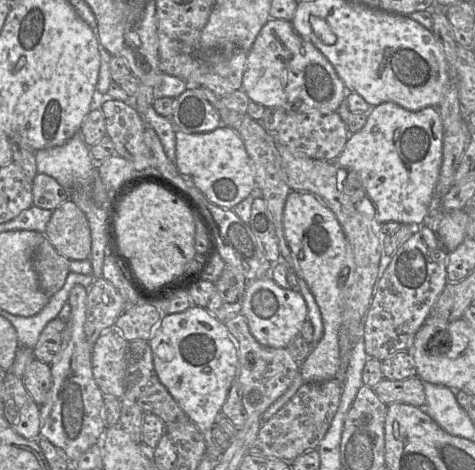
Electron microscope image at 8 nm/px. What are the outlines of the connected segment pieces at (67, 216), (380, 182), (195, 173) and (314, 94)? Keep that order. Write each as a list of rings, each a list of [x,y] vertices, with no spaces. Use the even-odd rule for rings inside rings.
[[[72,201],[53,210],[44,236],[68,260],[86,260],[91,255],[91,232],[87,217]]]
[[[385,102],[371,107],[365,126],[351,134],[337,158],[337,164],[360,176],[380,224],[397,222],[419,227],[434,206],[434,189],[442,165],[443,138],[443,125],[435,107],[413,112],[393,102]]]
[[[221,124],[203,133],[176,131],[176,166],[212,203],[233,209],[248,197],[256,186],[254,163],[244,142],[232,128]]]
[[[269,19],[257,35],[248,52],[241,89],[252,101],[265,107],[281,107],[287,112],[337,112],[348,94],[344,83],[322,52],[301,37],[290,21],[280,19]]]

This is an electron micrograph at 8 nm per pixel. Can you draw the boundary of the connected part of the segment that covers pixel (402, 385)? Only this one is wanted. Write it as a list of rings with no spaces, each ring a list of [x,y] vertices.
[[[417,376],[405,380],[384,378],[373,389],[378,398],[388,406],[402,403],[424,409],[426,404],[423,382]]]

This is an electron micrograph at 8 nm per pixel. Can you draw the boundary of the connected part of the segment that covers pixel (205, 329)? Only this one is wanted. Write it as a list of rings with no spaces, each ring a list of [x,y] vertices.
[[[192,306],[183,312],[163,315],[148,343],[151,347],[154,368],[160,382],[167,388],[185,414],[197,425],[204,436],[206,448],[217,446],[211,429],[215,424],[217,414],[221,412],[227,399],[239,364],[234,339],[225,323],[220,322],[206,308]]]

